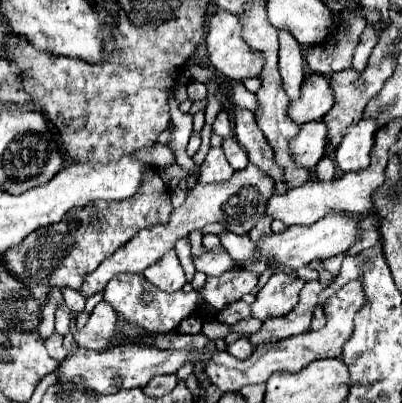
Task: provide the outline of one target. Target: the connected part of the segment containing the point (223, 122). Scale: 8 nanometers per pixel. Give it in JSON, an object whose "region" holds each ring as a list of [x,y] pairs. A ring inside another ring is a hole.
{"region":[[[219,112],[217,114],[217,118],[215,118],[215,122],[213,122],[213,132],[215,134],[219,134],[219,136],[223,136],[223,138],[229,138],[229,136],[233,136],[233,130],[231,130],[231,122],[229,122],[229,118],[227,118],[227,112]]]}

